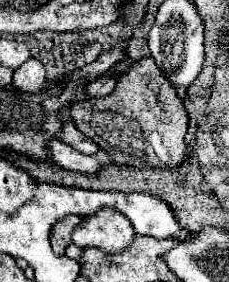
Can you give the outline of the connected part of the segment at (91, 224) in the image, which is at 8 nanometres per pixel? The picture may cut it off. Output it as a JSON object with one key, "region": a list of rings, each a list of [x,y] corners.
{"region":[[[100,208],[98,212],[84,216],[80,226],[72,232],[72,242],[80,248],[98,246],[106,252],[120,252],[134,240],[134,228],[122,212]]]}

